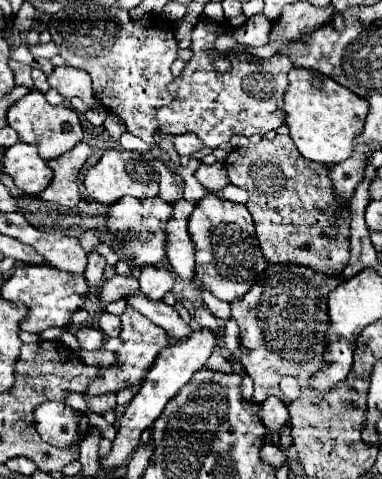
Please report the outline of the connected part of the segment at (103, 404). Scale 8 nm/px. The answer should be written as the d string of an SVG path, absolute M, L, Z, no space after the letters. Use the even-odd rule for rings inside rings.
M116 394L98 395L98 397L86 397L88 401L88 407L94 411L94 413L103 415L106 411L110 411L116 408Z

